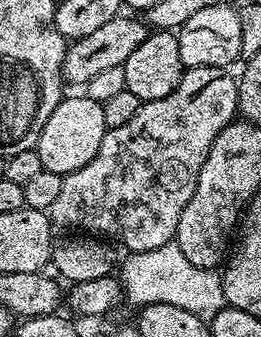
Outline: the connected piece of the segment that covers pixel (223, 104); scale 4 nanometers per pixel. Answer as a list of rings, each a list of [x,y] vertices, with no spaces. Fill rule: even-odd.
[[[226,67],[190,68],[183,73],[181,82],[165,98],[145,100],[129,122],[107,129],[101,138],[101,147],[93,159],[85,162],[81,170],[64,176],[59,197],[49,210],[52,225],[63,228],[84,228],[84,233],[94,234],[108,241],[120,240],[126,251],[157,250],[174,241],[181,210],[193,198],[201,166],[221,130],[236,119],[239,110],[239,81]]]

